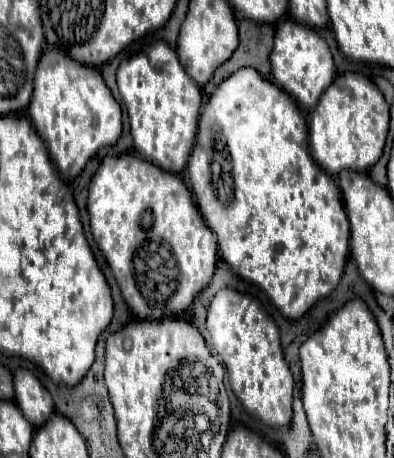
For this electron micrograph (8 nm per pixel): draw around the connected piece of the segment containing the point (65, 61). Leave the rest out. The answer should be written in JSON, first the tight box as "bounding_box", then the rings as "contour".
{"bounding_box":[28,50,122,182],"contour":[[[48,50],[40,58],[28,116],[38,130],[38,136],[46,142],[50,160],[66,182],[74,180],[100,148],[114,146],[122,132],[120,104],[104,84],[102,74],[74,62],[60,50]]]}

